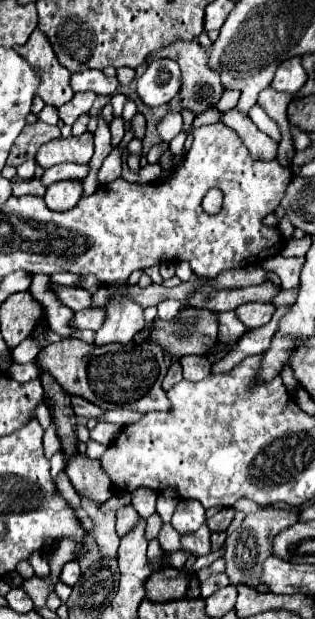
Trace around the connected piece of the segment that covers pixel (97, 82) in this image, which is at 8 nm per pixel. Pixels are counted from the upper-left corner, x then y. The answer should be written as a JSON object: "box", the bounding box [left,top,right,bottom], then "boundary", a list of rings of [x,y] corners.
{"box":[71,69,119,95],"boundary":[[[87,69],[71,75],[73,91],[95,91],[97,95],[113,95],[119,81],[115,77],[105,77],[99,69]]]}

